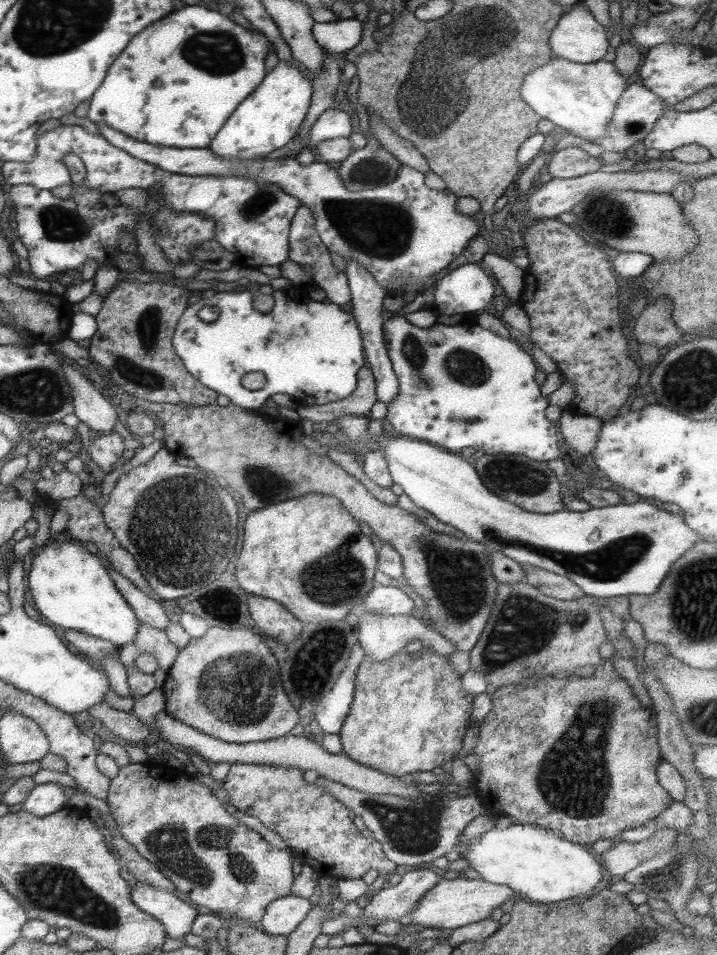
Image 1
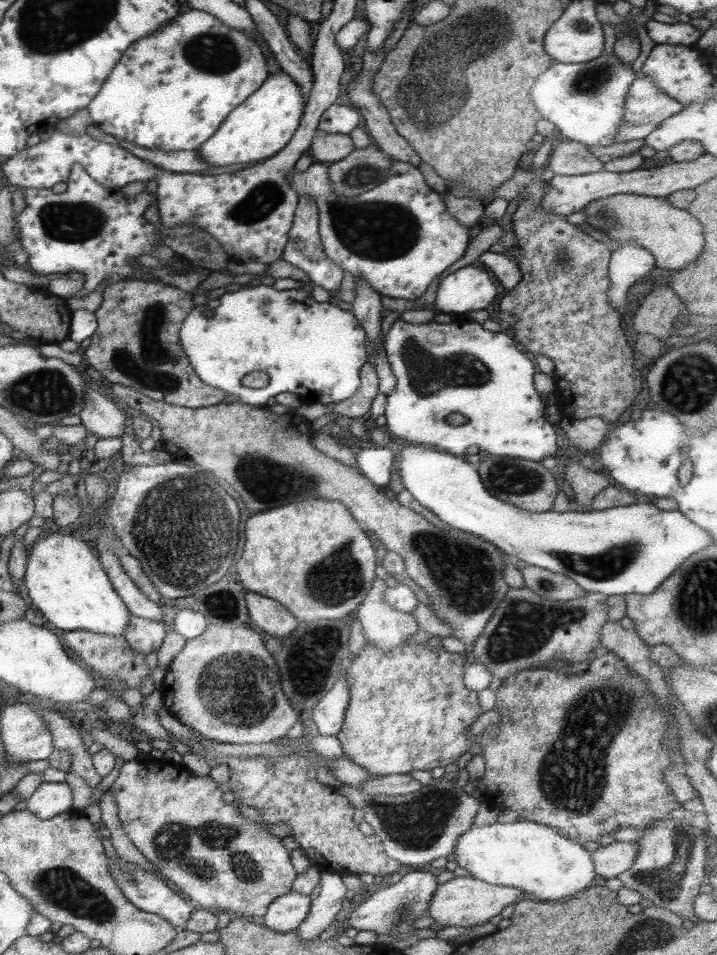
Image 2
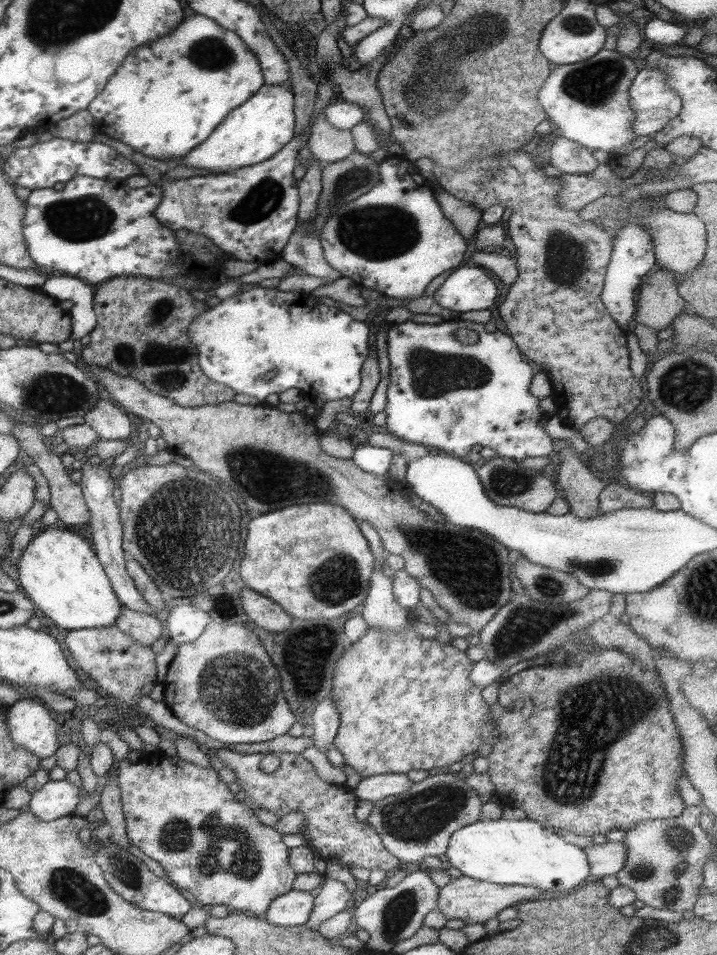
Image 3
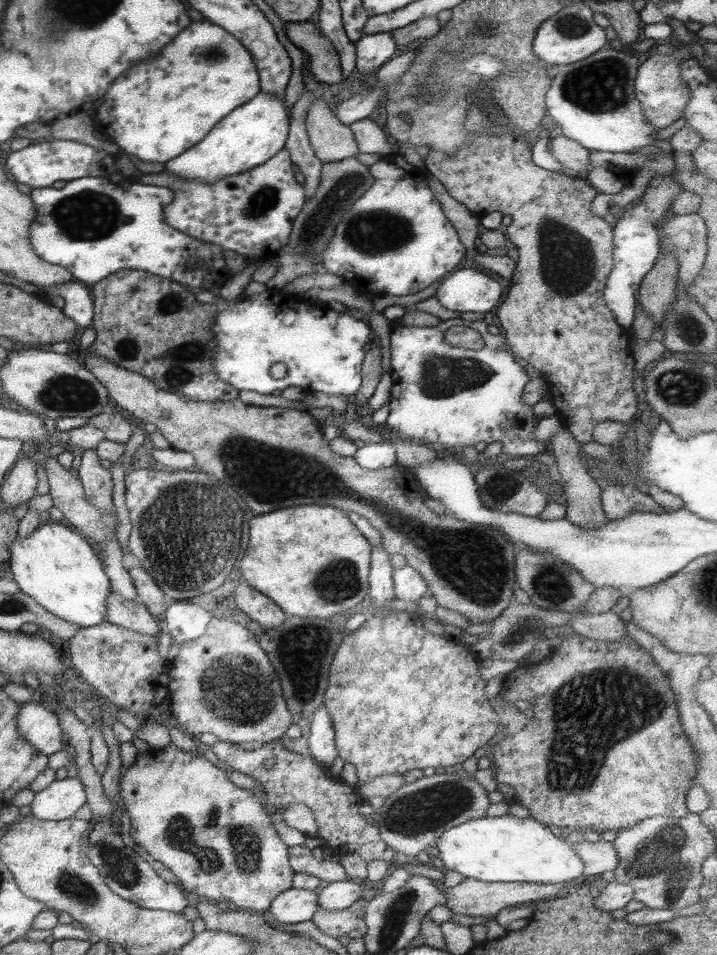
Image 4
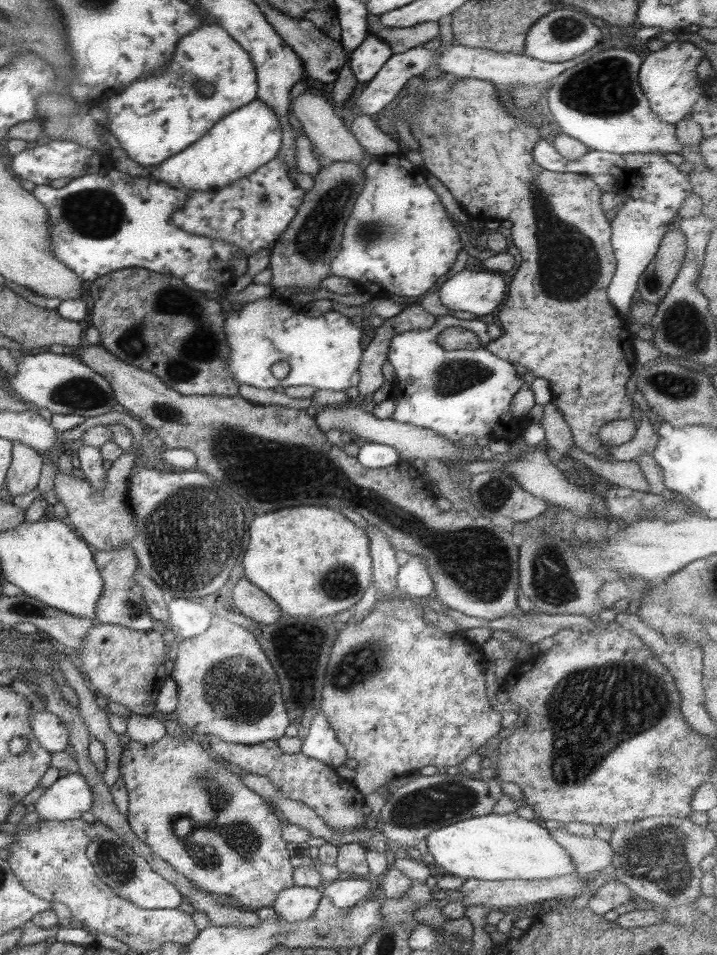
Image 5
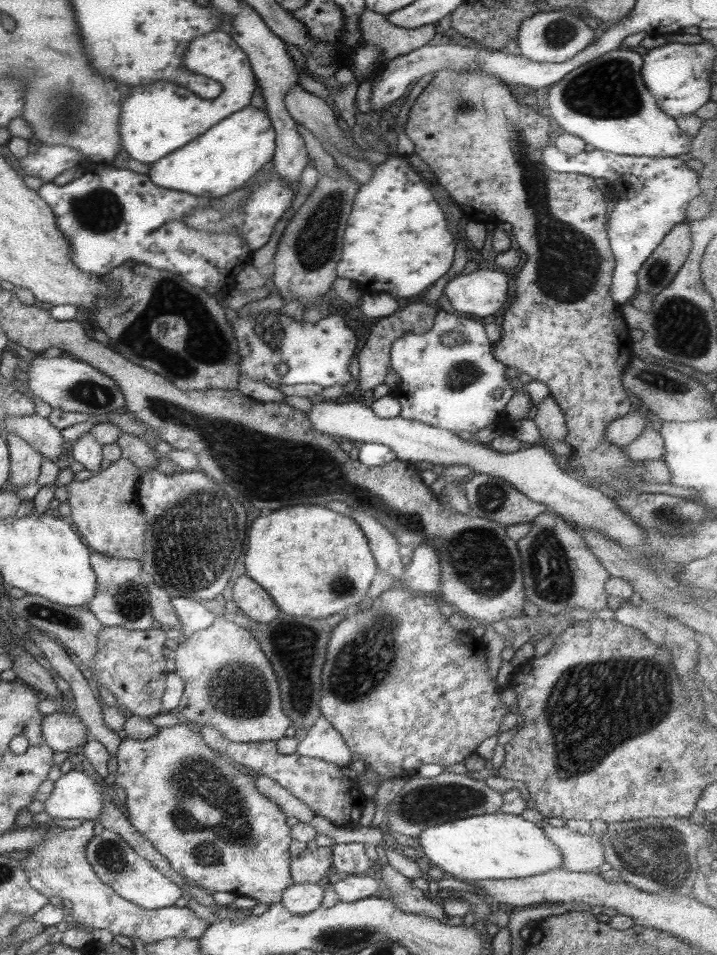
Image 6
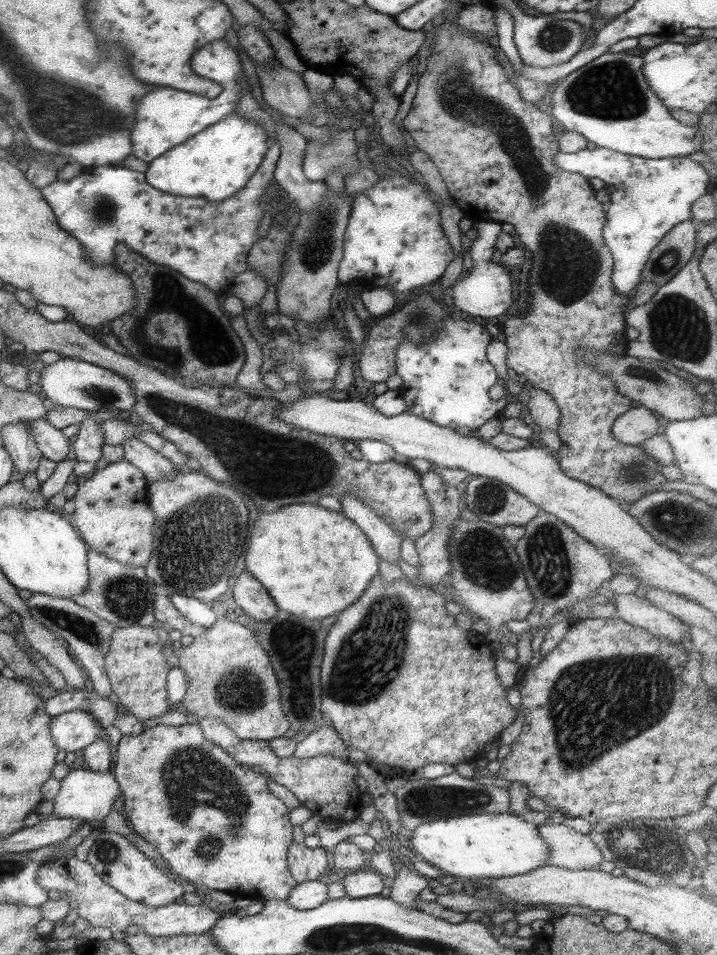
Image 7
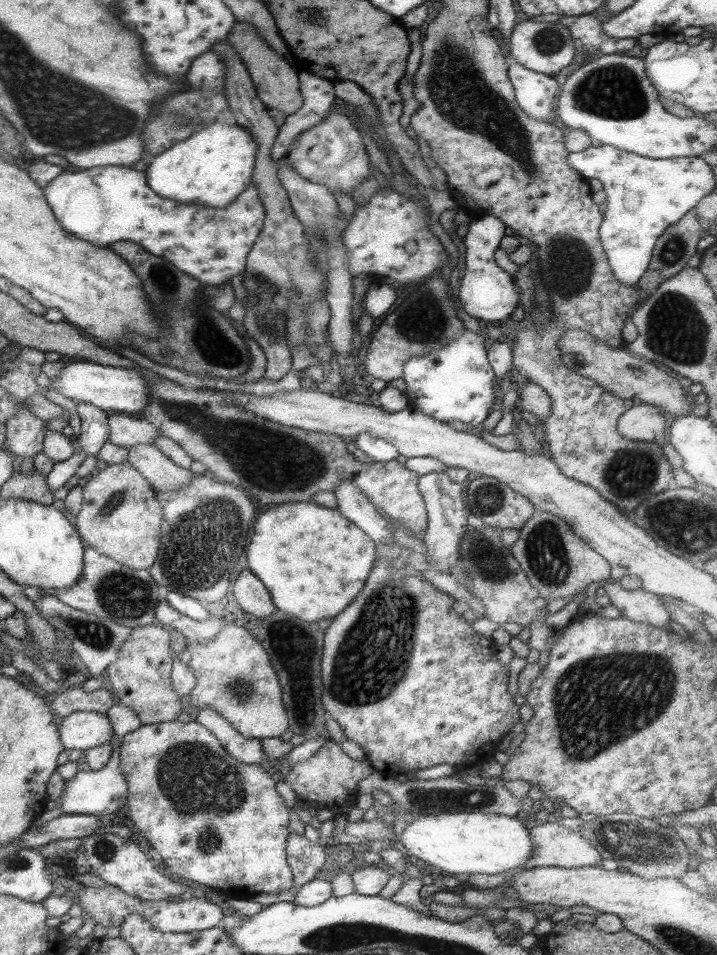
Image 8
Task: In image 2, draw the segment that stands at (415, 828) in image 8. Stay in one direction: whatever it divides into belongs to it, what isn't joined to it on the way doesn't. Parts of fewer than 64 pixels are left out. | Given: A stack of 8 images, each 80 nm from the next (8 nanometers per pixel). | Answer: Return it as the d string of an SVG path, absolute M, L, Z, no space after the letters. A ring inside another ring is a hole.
M520 819L512 823L495 822L485 826L469 827L463 834L459 834L452 853L457 867L465 869L472 878L489 885L521 889L527 897L541 902L575 894L590 886L595 876L591 853L584 850L579 843L567 839L553 827Z

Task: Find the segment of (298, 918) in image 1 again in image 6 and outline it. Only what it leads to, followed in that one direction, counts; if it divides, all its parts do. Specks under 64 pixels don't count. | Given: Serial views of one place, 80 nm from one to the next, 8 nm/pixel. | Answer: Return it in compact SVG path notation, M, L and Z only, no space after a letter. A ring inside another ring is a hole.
M293 884L281 894L280 904L293 916L305 916L317 911L323 901L324 886L317 884Z

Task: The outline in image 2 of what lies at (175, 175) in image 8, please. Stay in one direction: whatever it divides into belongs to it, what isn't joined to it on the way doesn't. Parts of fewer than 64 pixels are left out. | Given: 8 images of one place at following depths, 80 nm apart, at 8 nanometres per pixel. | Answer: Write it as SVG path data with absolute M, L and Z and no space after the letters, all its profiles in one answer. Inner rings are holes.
M282 70L268 77L245 100L238 104L217 130L197 149L197 156L208 166L247 164L280 152L293 136L303 114L298 84Z

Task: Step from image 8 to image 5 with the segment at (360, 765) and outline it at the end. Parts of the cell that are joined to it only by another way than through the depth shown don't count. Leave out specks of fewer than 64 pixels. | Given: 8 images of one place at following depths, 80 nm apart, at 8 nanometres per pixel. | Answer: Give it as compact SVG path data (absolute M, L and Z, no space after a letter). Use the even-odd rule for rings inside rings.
M209 735L207 743L218 758L232 762L247 772L268 778L287 798L301 801L308 806L329 827L331 832L345 832L345 834L363 834L365 831L369 834L371 832L363 848L378 853L387 848L386 838L380 834L378 829L369 830L364 826L364 814L361 811L363 798L356 791L351 779L337 776L335 768L331 765L309 758L300 752L285 754L280 751L276 741L242 745L225 742L218 736Z

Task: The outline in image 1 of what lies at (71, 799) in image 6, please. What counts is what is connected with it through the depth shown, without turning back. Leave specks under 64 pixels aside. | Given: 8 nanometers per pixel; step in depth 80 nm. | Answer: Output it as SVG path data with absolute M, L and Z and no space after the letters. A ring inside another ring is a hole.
M47 782L35 785L22 802L25 812L43 818L67 806L67 796L61 785Z

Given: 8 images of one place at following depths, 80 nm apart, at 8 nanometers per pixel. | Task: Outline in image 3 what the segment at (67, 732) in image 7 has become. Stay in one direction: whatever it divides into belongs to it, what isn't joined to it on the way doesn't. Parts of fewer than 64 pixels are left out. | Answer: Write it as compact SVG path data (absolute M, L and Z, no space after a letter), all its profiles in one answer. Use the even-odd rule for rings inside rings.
M18 699L5 712L5 722L8 726L9 738L17 746L23 747L40 759L53 755L60 747L57 740L59 723L52 717L51 712L37 701Z

